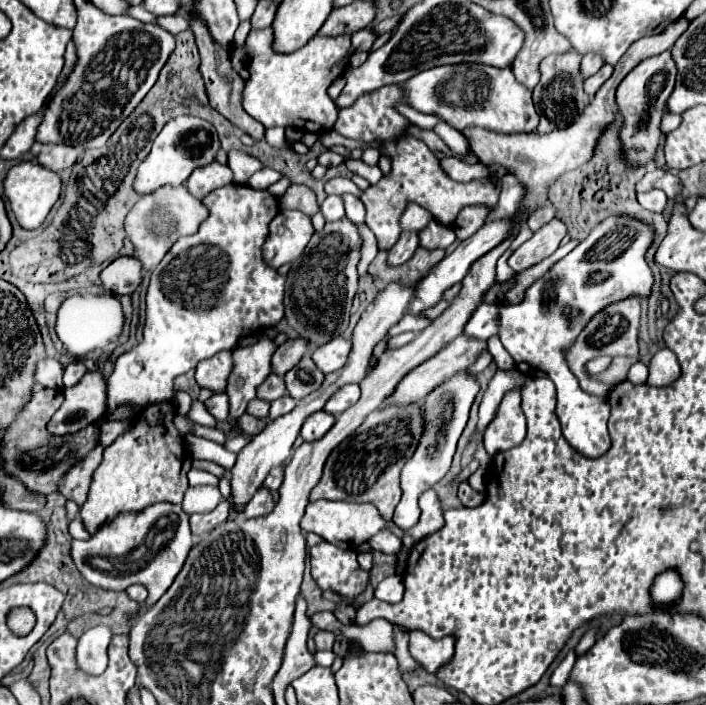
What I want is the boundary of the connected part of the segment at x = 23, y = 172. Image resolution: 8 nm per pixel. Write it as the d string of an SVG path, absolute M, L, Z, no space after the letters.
M21 161L9 171L9 175L5 179L5 195L11 203L11 209L17 217L17 221L21 223L21 227L37 229L37 227L41 227L41 223L45 221L45 217L49 215L49 211L61 197L61 177L59 177L59 173L39 165L35 161Z

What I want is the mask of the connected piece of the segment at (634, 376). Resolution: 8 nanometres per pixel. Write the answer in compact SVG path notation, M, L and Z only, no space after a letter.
M639 361L639 363L635 363L635 365L631 366L628 371L627 379L633 384L641 384L647 381L647 375L649 375L647 365Z

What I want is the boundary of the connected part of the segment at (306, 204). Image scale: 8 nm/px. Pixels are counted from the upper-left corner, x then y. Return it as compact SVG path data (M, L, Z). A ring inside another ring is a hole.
M291 185L283 197L279 197L281 209L297 209L309 217L313 217L319 211L315 193L307 185Z

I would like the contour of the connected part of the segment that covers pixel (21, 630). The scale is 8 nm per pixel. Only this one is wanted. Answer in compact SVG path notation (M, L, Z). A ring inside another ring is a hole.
M19 607L19 609L13 609L9 613L9 619L7 619L7 625L9 629L15 633L15 635L25 635L33 629L35 625L35 615L31 613L31 609L27 607Z

